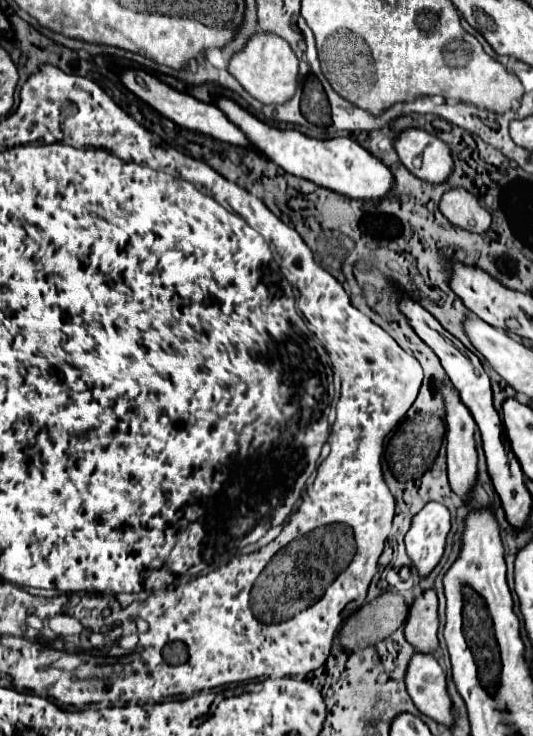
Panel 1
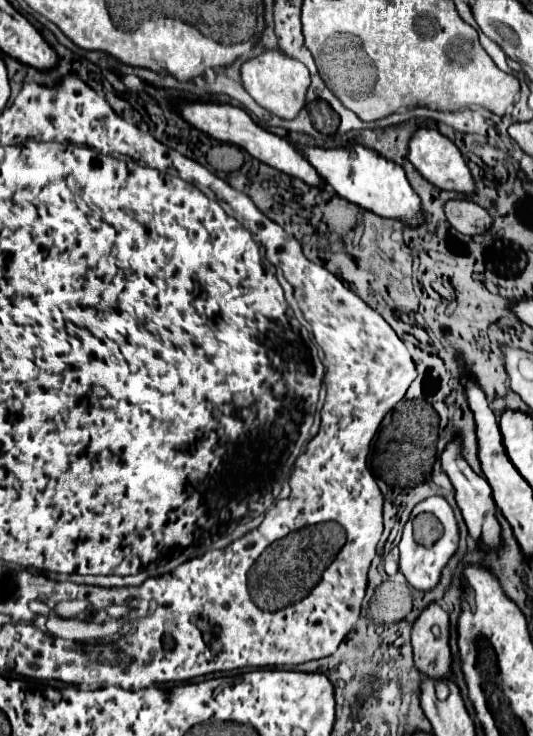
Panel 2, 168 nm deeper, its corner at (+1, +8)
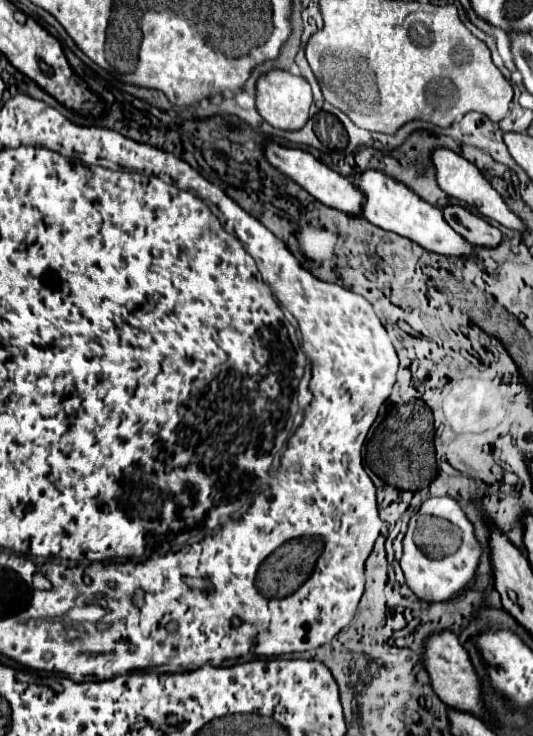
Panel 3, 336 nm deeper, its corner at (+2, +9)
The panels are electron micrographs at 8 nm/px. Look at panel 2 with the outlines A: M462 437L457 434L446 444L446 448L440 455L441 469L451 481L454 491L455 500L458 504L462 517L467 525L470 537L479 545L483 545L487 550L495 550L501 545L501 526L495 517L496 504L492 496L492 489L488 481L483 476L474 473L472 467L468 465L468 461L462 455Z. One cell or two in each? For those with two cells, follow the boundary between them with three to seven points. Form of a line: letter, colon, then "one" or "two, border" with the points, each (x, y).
A: one

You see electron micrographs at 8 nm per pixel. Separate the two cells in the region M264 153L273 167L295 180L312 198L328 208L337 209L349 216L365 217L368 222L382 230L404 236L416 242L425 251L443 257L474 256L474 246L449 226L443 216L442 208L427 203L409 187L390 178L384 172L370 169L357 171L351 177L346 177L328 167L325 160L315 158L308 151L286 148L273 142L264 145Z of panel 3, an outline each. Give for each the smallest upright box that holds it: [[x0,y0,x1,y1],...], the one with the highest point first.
[[264,142,365,217],[351,169,474,258]]

